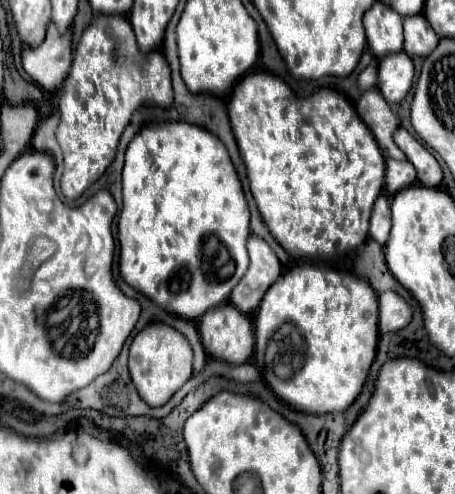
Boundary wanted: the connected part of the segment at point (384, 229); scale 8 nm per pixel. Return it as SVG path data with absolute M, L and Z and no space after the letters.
M381 195L375 201L373 215L371 215L371 225L369 225L369 237L375 239L381 247L385 247L391 231L391 213L389 213L389 201L385 195Z

